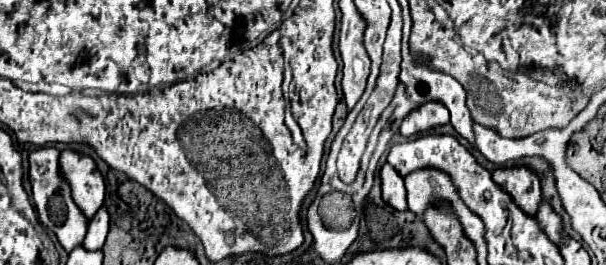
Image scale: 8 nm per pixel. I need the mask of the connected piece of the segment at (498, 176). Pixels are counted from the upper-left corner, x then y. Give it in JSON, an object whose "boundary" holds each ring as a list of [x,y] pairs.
{"boundary":[[[511,167],[511,169],[497,169],[493,171],[493,181],[511,193],[515,199],[513,203],[527,215],[535,217],[541,205],[541,185],[539,177],[527,167]]]}

